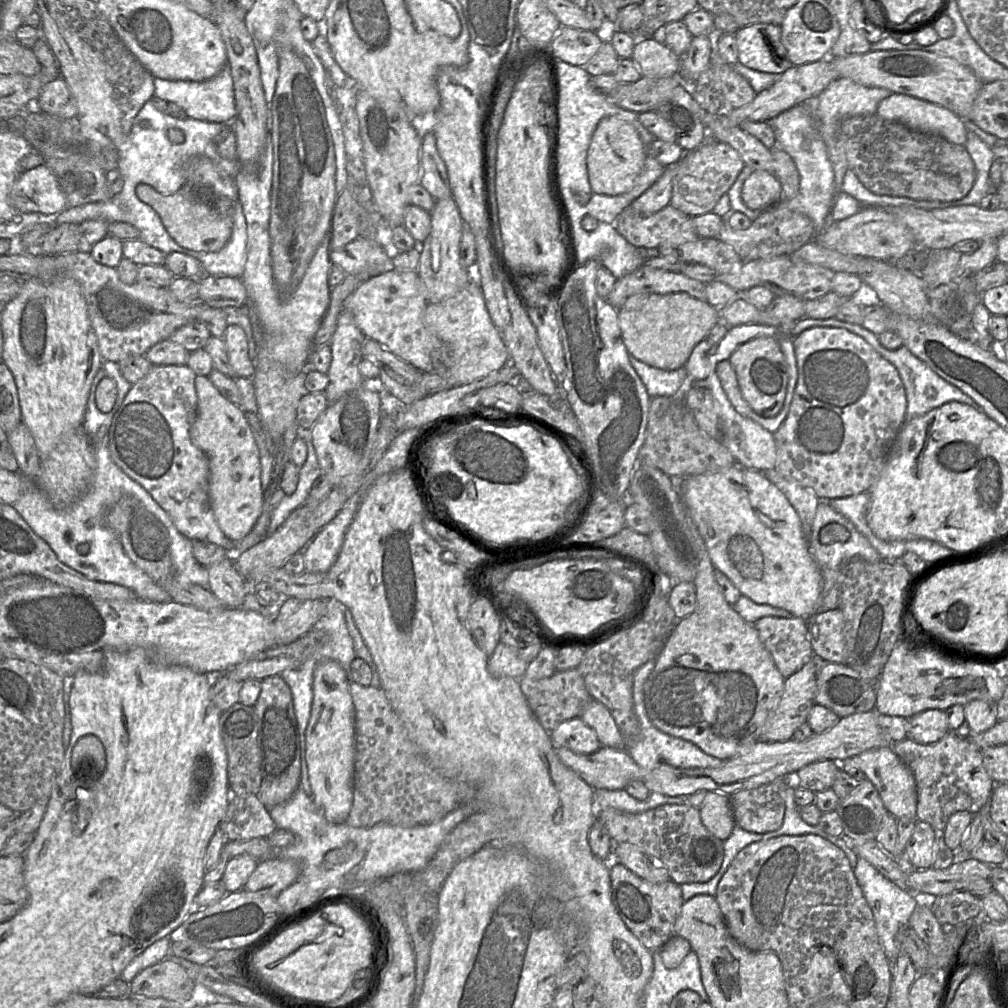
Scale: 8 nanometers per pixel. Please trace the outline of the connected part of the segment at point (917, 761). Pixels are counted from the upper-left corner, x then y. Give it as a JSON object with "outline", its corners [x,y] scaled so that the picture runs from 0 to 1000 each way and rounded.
{"outline":[[[942,725],[932,735],[917,739],[903,732],[884,737],[886,745],[906,766],[910,779],[910,806],[911,813],[921,816],[929,825],[935,825],[940,812],[947,806],[959,805],[968,808],[981,796],[987,777],[980,769],[973,744],[960,732],[953,732]]]}

